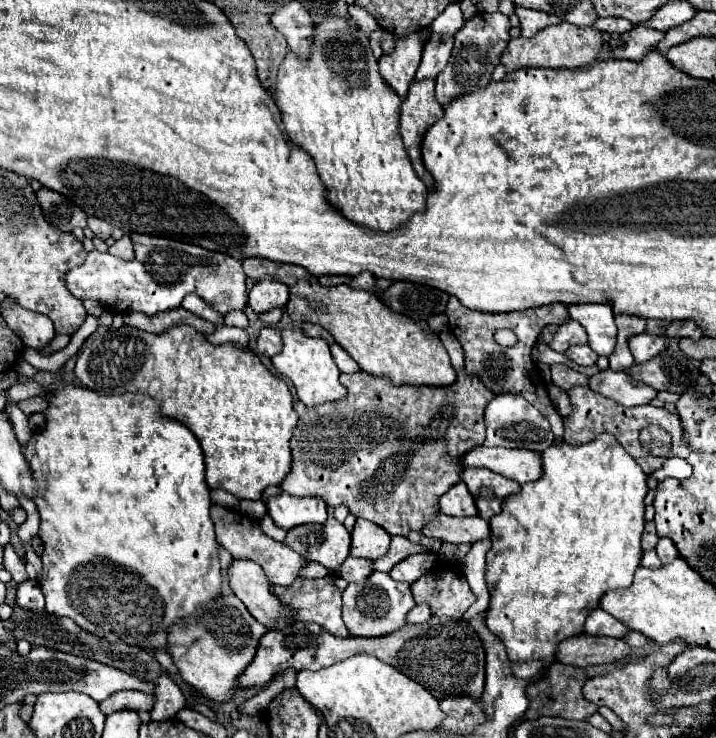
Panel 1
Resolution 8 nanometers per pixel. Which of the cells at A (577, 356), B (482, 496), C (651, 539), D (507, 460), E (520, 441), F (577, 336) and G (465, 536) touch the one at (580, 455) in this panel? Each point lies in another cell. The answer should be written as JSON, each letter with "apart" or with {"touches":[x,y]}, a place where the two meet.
{"A":"apart","B":{"touches":[504,502]},"C":{"touches":[641,538]},"D":{"touches":[540,476]},"E":{"touches":[547,448]},"F":"apart","G":{"touches":[489,529]}}

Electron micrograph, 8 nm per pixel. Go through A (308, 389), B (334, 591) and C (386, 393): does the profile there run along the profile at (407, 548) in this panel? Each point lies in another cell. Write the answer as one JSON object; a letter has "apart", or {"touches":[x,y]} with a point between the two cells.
{"A":"apart","B":"apart","C":{"touches":[399,535]}}

